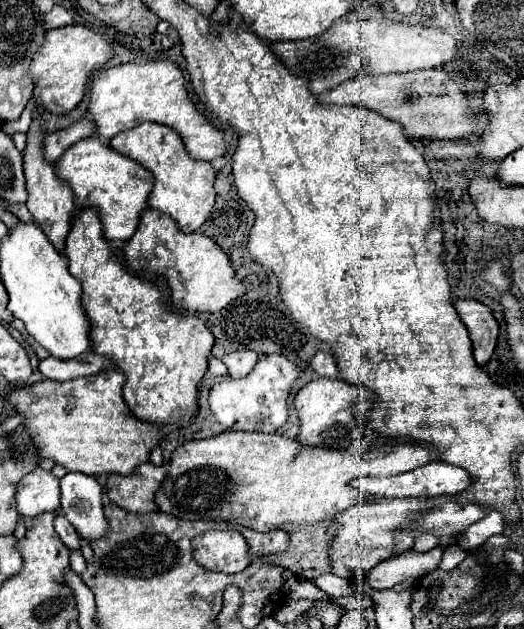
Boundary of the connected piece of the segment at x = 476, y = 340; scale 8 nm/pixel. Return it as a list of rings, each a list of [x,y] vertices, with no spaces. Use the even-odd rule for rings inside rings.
[[[460,299],[454,303],[454,307],[470,333],[476,363],[488,363],[498,339],[498,323],[492,311],[474,299]]]

